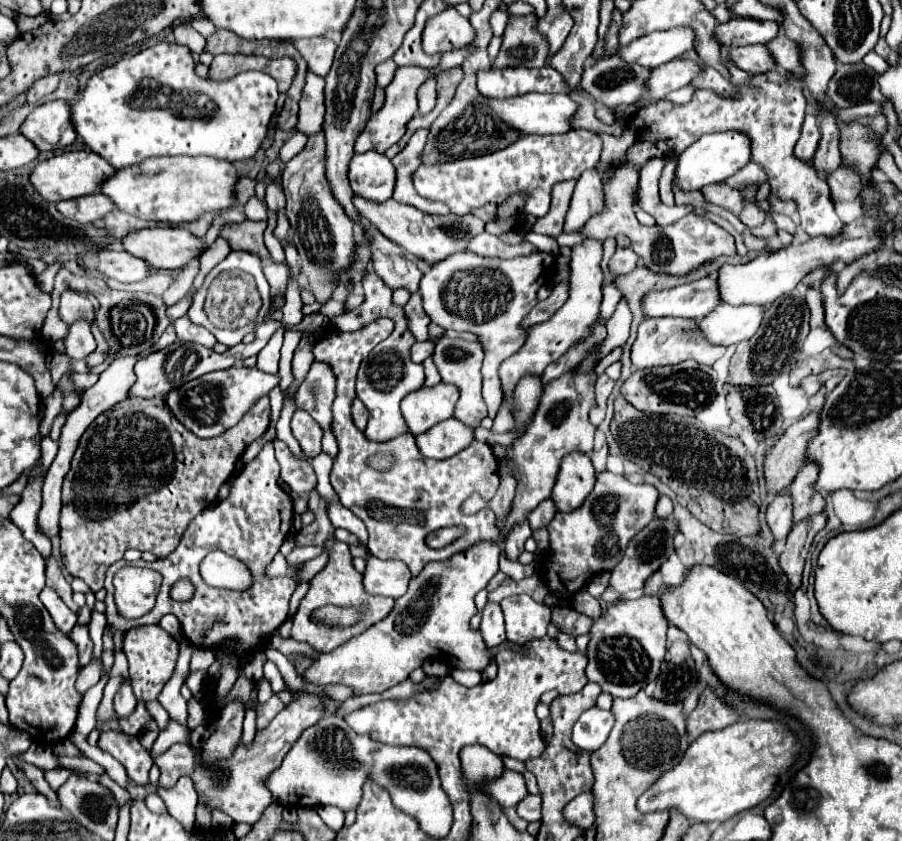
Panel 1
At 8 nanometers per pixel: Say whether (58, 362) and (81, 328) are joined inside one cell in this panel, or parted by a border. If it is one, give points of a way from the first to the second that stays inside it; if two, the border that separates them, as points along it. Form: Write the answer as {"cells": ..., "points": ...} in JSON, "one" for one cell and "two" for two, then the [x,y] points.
{"cells":"two","points":[[64,352],[70,358],[76,360],[85,360]]}

